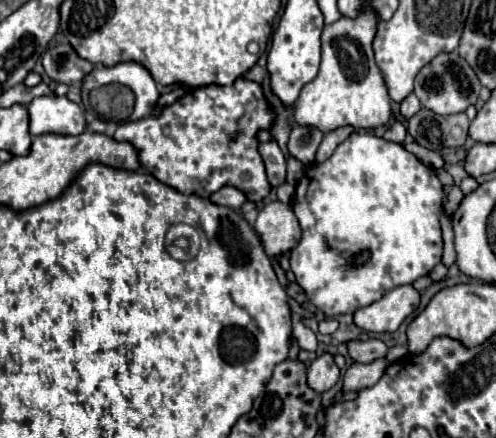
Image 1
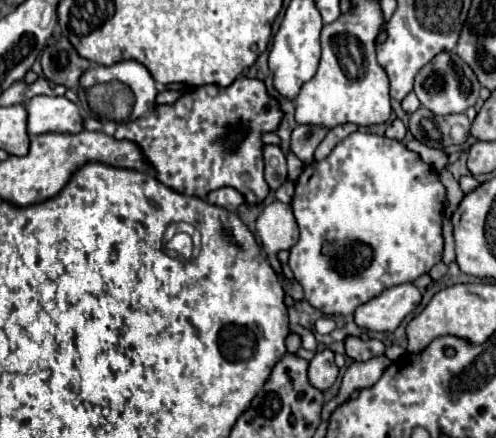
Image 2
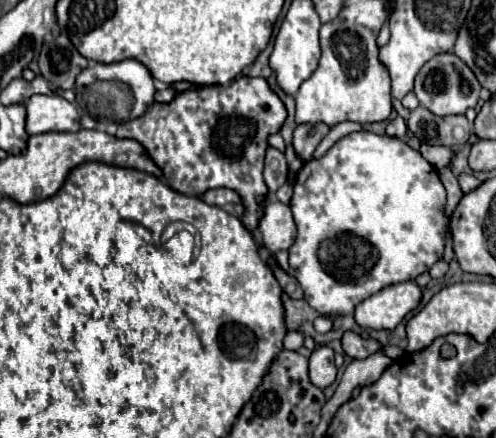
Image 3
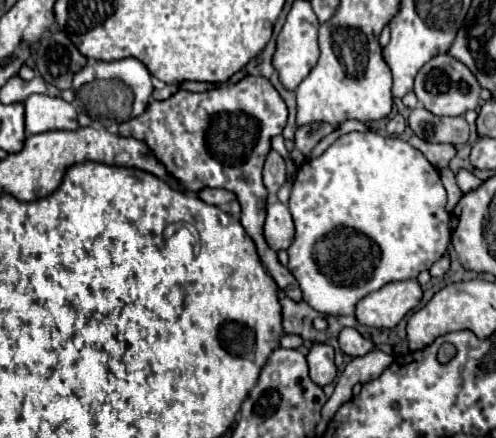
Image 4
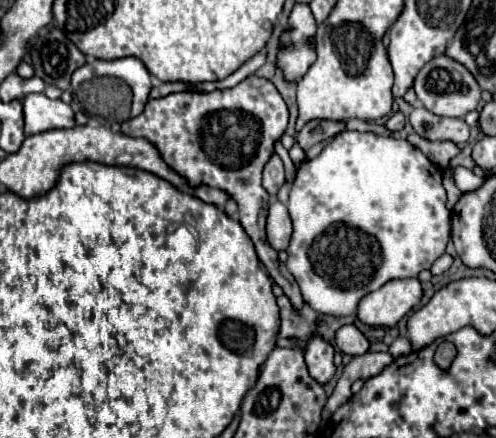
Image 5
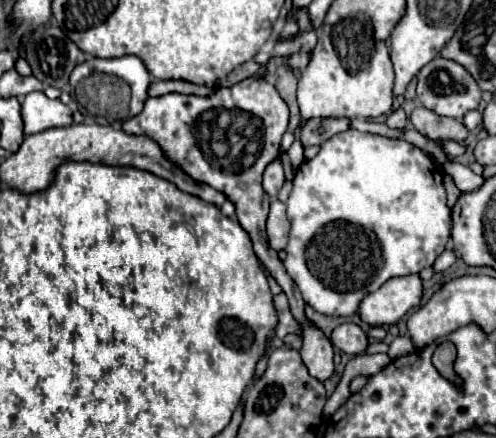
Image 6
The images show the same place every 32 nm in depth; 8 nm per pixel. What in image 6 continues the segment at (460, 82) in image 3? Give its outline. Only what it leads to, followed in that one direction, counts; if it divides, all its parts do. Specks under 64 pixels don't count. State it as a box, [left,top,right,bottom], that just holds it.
[416,56,480,120]

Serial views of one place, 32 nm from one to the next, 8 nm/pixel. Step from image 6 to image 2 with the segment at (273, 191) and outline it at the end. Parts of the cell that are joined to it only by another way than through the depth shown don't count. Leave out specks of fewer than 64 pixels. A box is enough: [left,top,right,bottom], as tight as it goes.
[264,144,286,190]

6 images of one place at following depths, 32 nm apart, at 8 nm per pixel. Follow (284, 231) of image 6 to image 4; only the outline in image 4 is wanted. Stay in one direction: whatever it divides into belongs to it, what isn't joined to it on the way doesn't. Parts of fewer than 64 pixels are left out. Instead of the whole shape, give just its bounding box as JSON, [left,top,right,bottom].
[264,202,294,252]

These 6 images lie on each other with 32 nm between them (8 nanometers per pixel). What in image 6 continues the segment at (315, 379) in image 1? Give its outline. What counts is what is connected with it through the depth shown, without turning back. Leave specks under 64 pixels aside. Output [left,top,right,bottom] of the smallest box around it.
[122,76,334,382]

